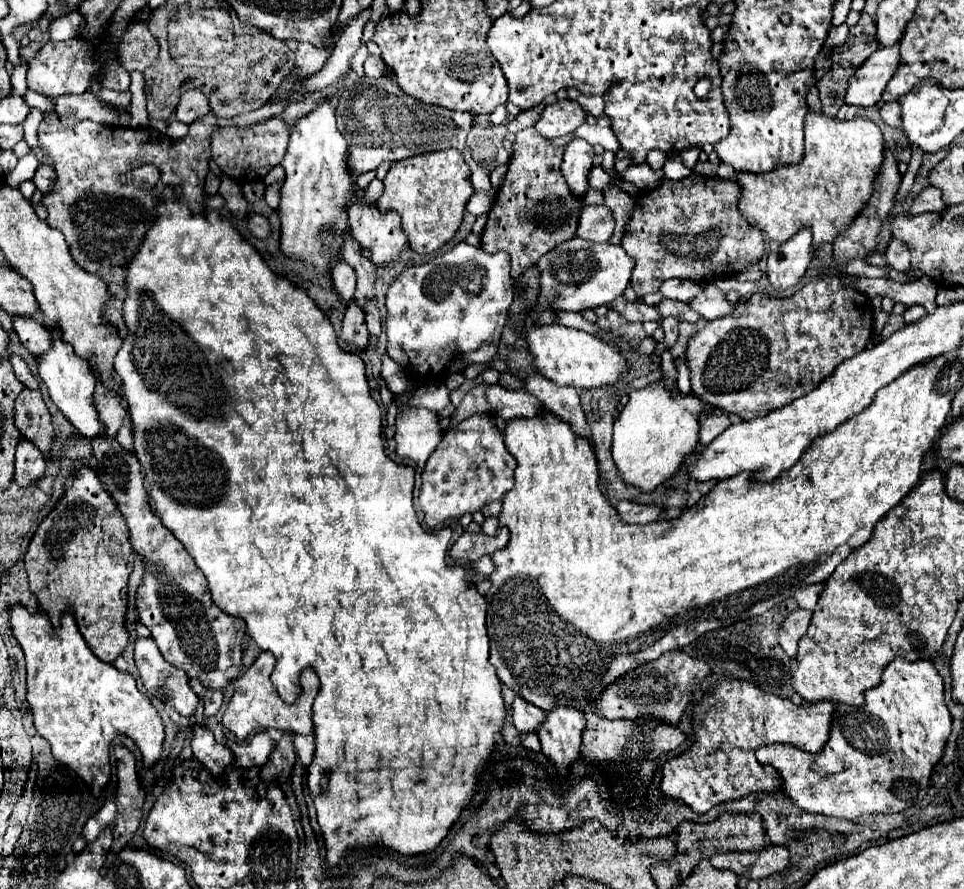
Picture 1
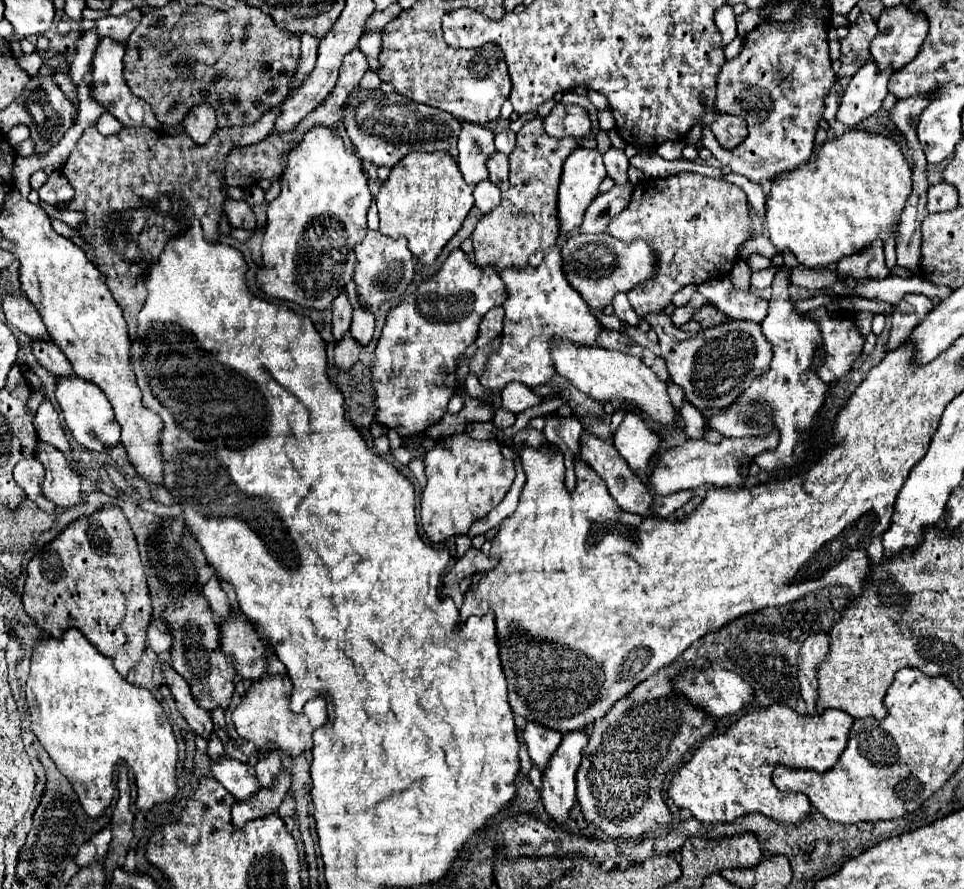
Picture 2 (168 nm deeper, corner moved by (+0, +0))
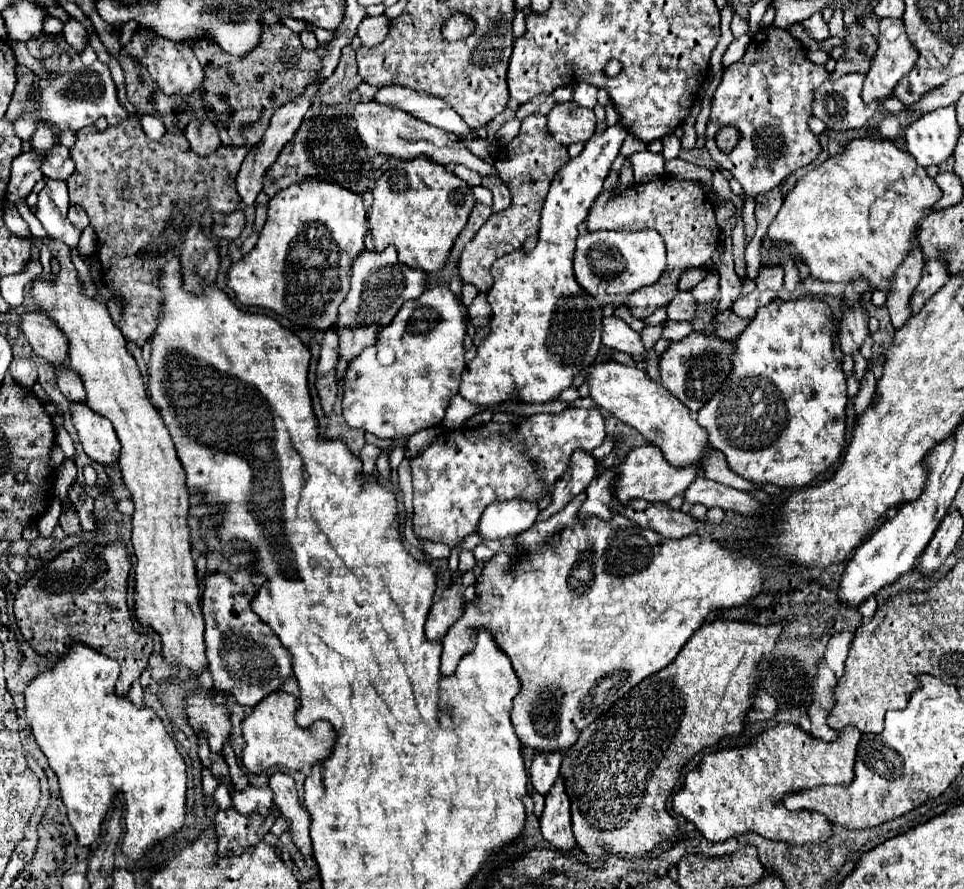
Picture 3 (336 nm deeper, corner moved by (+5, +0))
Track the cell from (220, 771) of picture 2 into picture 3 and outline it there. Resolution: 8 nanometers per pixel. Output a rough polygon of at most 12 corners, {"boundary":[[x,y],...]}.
{"boundary":[[247,787],[233,793],[241,815],[267,817],[275,809],[269,787]]}

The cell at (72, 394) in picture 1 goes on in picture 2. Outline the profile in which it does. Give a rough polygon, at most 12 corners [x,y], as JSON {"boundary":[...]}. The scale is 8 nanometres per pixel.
{"boundary":[[56,377],[56,401],[74,439],[90,451],[120,441],[96,383]]}

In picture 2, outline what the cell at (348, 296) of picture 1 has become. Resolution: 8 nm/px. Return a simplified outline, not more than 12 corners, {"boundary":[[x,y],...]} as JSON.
{"boundary":[[344,289],[332,303],[332,333],[342,339],[352,323],[352,303]]}

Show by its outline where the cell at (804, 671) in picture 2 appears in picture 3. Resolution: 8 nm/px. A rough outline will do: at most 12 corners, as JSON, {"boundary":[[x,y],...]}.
{"boundary":[[821,661],[809,709],[811,733],[819,741],[837,741],[827,725],[835,707],[837,679]]}

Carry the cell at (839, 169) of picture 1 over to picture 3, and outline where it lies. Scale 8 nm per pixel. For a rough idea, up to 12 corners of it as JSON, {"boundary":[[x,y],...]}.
{"boundary":[[853,139],[769,227],[821,281],[885,289],[941,199]]}

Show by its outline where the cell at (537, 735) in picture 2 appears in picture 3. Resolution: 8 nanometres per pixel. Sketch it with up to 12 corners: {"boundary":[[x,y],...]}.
{"boundary":[[561,753],[535,755],[531,783],[547,795],[559,777]]}

